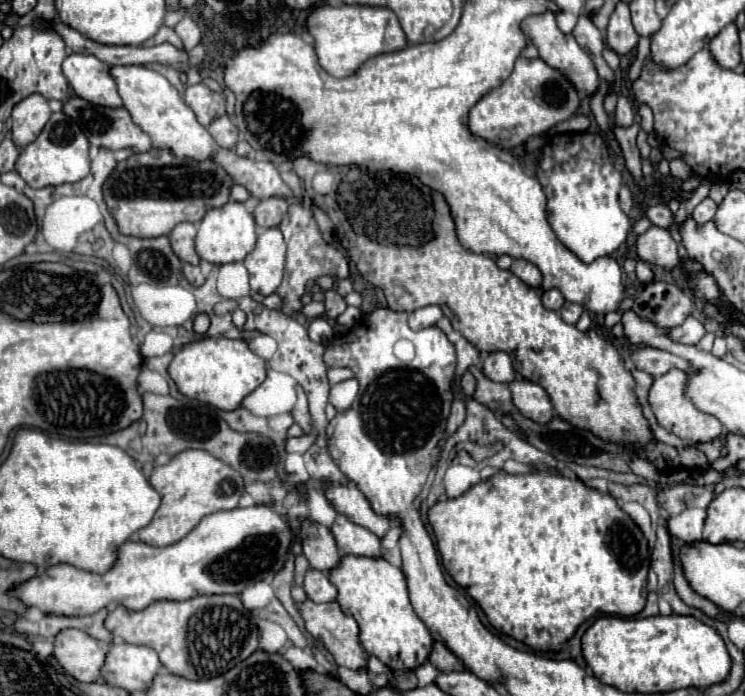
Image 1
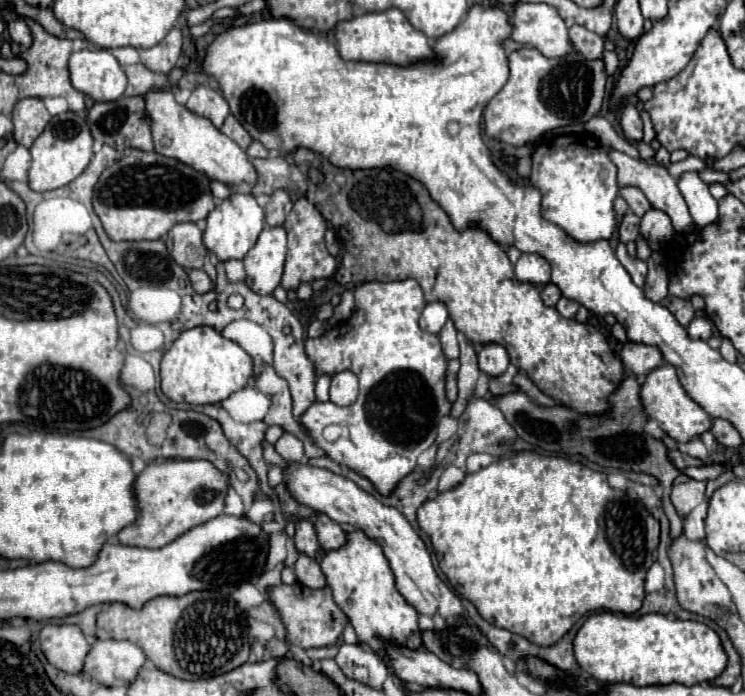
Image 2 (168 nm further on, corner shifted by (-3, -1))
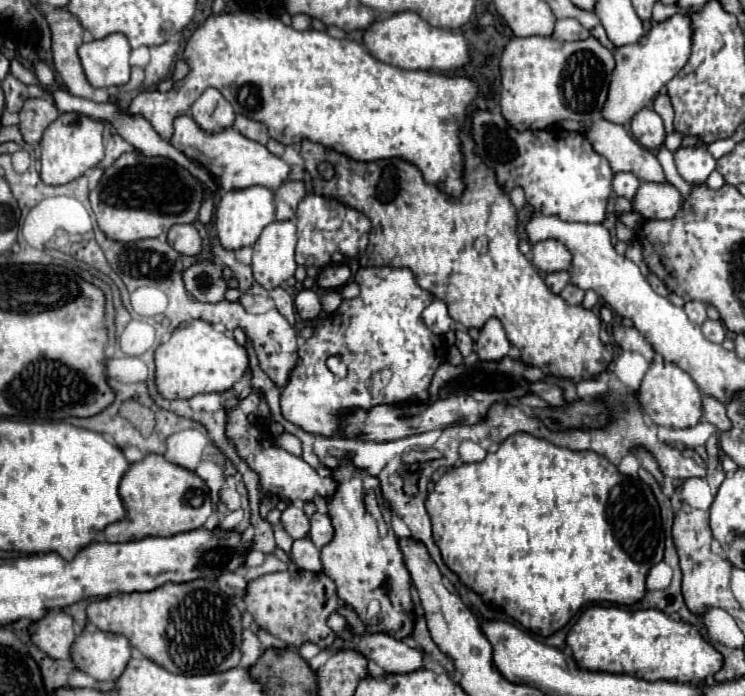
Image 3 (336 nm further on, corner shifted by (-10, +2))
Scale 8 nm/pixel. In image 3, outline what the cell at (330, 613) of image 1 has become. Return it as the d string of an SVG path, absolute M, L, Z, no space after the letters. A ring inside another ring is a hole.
M294 567L282 573L268 573L248 583L242 599L258 627L282 639L290 649L298 649L306 641L326 649L336 639L334 631L326 625L326 619L338 609L338 595L334 581L324 573L306 573L304 569Z

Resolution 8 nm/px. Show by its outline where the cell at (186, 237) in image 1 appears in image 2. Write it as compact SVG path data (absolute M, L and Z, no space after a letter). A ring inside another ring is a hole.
M193 222L175 224L169 230L167 246L169 246L169 254L173 256L173 260L185 270L205 268L207 248L201 242L201 230L197 224Z

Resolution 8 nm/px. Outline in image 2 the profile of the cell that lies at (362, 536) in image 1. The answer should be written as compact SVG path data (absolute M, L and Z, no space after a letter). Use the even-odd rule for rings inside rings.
M319 514L315 518L315 526L317 526L319 544L323 550L331 552L331 550L339 550L341 546L345 546L347 532L335 520L331 520L327 514Z

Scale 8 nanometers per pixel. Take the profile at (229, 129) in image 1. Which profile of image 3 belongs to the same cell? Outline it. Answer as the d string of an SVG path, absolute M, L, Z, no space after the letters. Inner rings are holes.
M242 115L236 117L236 121L234 121L232 127L234 127L238 133L242 133L244 137L248 137L248 139L252 139L252 141L258 141L258 143L262 143L262 145L266 145L268 139L270 139L266 125L262 125L260 121L242 117Z

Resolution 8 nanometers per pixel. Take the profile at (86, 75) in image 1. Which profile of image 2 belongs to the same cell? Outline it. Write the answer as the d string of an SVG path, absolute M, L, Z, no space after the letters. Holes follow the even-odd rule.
M79 50L69 58L71 84L95 102L115 102L125 94L127 76L107 50Z

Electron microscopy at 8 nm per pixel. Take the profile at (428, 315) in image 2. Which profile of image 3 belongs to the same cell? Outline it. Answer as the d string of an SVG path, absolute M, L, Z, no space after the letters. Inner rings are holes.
M434 299L434 301L422 311L422 321L424 321L424 325L426 325L432 333L438 333L438 335L448 333L450 327L452 327L452 319L450 319L450 315L448 315L446 303L440 301L440 299Z

